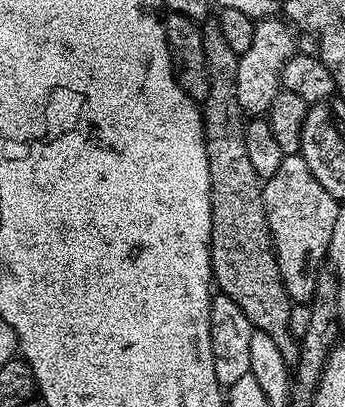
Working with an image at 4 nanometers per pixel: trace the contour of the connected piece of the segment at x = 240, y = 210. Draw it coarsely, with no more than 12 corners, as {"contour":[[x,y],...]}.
{"contour":[[201,27],[214,286],[289,361],[300,344],[249,162],[239,56]]}

